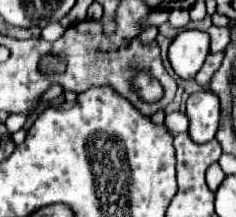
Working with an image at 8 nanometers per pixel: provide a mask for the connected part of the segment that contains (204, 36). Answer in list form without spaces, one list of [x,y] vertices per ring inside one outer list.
[[[184,29],[170,45],[168,59],[174,73],[182,79],[194,79],[202,69],[206,55],[210,51],[208,33],[198,29]]]

